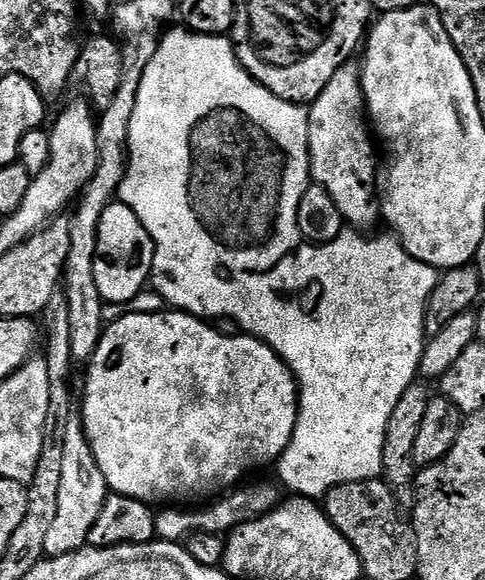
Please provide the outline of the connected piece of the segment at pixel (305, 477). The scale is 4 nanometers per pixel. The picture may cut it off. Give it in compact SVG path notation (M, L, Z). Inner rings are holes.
M177 28L159 41L158 51L142 71L140 92L136 96L136 112L132 112L132 124L128 128L128 157L126 175L118 189L118 198L148 228L154 241L154 273L152 290L145 290L132 300L117 303L105 303L102 318L105 323L115 322L126 315L159 314L167 307L183 314L193 314L203 320L215 320L220 317L232 317L240 330L268 344L288 364L288 368L298 381L298 420L292 440L276 463L281 485L290 489L289 493L311 500L325 499L326 493L340 484L352 484L360 480L378 478L382 473L384 456L384 436L388 420L392 420L392 408L400 404L400 396L409 386L415 385L419 377L418 365L422 359L422 347L428 341L426 332L426 305L436 288L440 277L433 266L424 264L410 255L397 237L366 239L365 233L354 228L343 230L336 240L315 244L303 239L298 227L298 209L306 187L311 185L310 177L310 141L308 128L310 116L305 105L289 102L276 96L268 88L260 85L249 72L242 67L238 53L234 51L233 41L229 37L217 34L195 34L185 28Z

